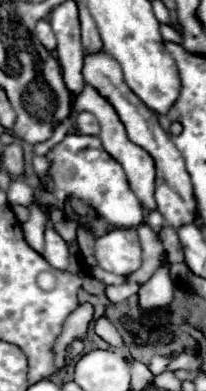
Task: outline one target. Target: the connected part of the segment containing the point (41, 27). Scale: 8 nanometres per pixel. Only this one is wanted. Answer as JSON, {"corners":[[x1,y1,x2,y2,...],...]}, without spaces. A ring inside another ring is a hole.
{"corners":[[40,20,34,28,34,34,38,36,38,40,48,48,48,50,54,50,56,48,56,38,54,38,54,32,50,28,50,24,46,20]]}

